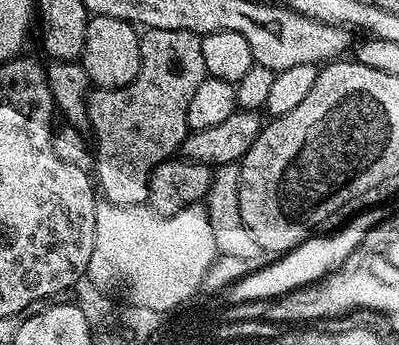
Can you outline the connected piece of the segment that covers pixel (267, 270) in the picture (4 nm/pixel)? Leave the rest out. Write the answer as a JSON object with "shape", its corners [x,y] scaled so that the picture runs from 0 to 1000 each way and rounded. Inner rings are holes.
{"shape":[[[915,612],[907,623],[890,626],[857,670],[845,670],[837,681],[820,684],[817,693],[794,693],[797,687],[767,693],[749,713],[697,742],[692,748],[697,754],[679,768],[632,783],[574,832],[564,849],[574,867],[569,872],[576,881],[604,881],[609,872],[684,867],[719,855],[744,841],[747,832],[774,829],[777,820],[812,809],[832,786],[847,786],[855,777],[860,757],[870,757],[870,745],[880,745],[880,733],[890,733],[905,713],[910,687],[920,687],[920,675],[932,658],[957,643],[957,635],[960,623],[945,612]]]}

